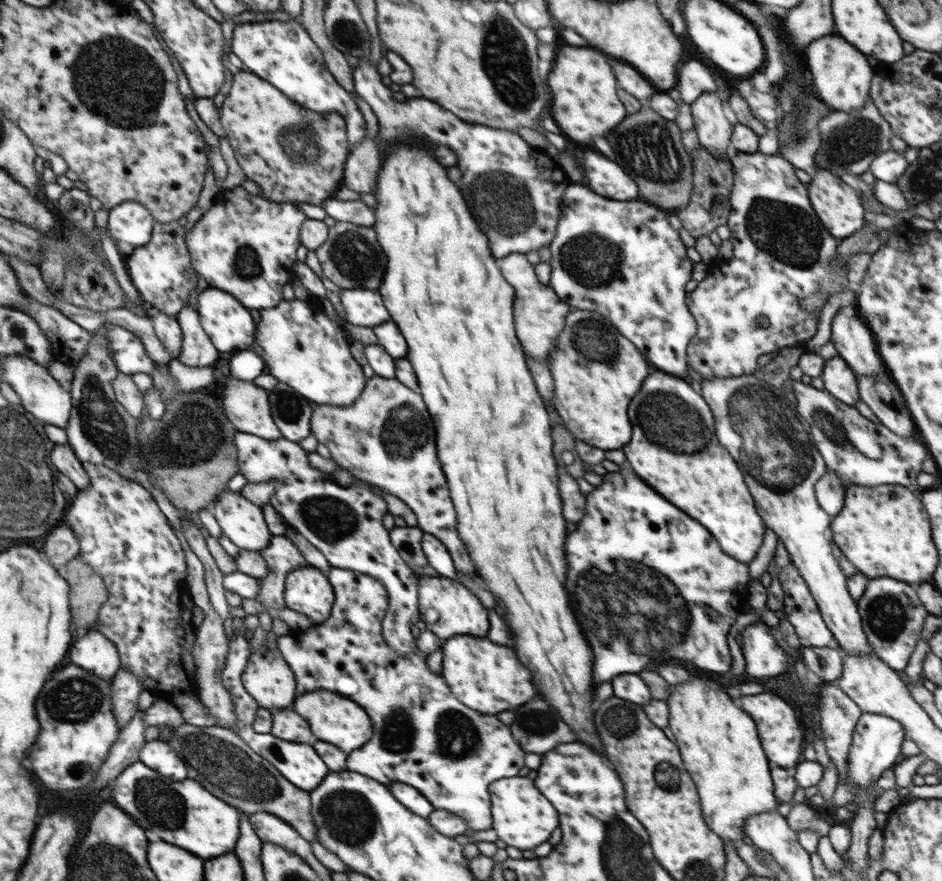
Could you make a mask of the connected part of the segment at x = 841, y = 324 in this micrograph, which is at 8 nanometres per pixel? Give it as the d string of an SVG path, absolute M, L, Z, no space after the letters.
M839 309L831 326L830 342L856 375L874 376L885 371L874 334L858 314L848 317Z

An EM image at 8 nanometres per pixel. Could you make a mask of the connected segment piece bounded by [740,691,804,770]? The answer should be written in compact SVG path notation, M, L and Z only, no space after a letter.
M766 691L756 696L742 696L740 706L744 712L752 716L752 720L758 724L758 736L762 742L762 749L769 762L780 768L792 770L802 757L802 730L796 712L780 696Z

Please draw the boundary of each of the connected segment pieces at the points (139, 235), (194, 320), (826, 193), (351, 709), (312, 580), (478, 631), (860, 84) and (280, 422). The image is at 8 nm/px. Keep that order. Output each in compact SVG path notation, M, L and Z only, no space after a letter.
M127 201L109 213L107 229L112 239L128 242L132 248L144 247L152 239L156 218L144 205Z
M186 305L176 315L182 330L182 348L178 356L180 362L191 367L210 367L220 356L220 351L206 335L201 325L197 305Z
M815 169L812 172L812 180L806 185L812 209L834 239L849 240L861 231L867 220L864 204L860 195L851 187L848 178L834 176L829 170Z
M308 692L302 696L298 695L292 706L310 724L310 730L318 740L326 740L326 742L338 746L347 755L364 746L372 737L373 724L368 714L354 701L337 693Z
M301 566L285 578L285 606L305 614L316 625L328 620L335 601L329 578L312 566Z
M441 575L440 577L420 576L418 592L421 619L426 622L427 629L439 636L442 641L456 635L486 637L489 633L488 609L458 579Z
M832 34L822 35L820 38L810 41L804 50L806 54L806 70L812 74L812 82L816 86L820 98L826 102L832 110L844 111L851 114L852 111L860 111L865 102L870 100L869 92L874 70L868 63L867 55L858 52L852 44L842 40L840 36Z
M283 382L267 393L274 422L282 437L297 443L311 435L313 408L307 399Z

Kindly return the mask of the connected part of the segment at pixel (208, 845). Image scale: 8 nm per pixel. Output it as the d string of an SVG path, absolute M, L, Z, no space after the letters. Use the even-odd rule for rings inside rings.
M134 762L127 766L113 781L112 798L114 804L138 820L142 828L154 830L162 840L168 844L178 844L194 856L216 859L236 851L236 840L241 836L238 824L241 824L241 813L220 798L214 798L202 782L190 777L186 780L172 780L164 777L145 765L143 762ZM166 780L166 784L164 784ZM182 796L182 804L180 804Z

